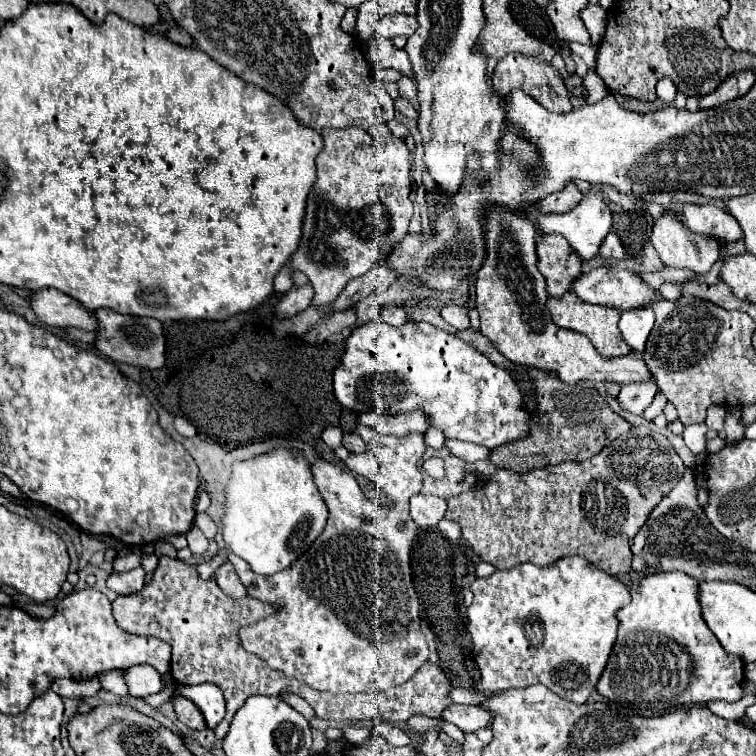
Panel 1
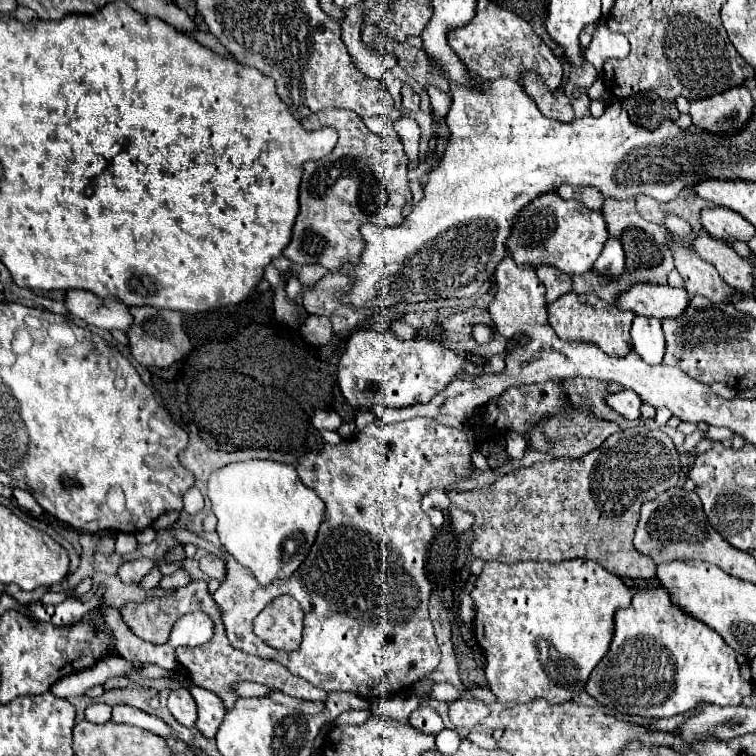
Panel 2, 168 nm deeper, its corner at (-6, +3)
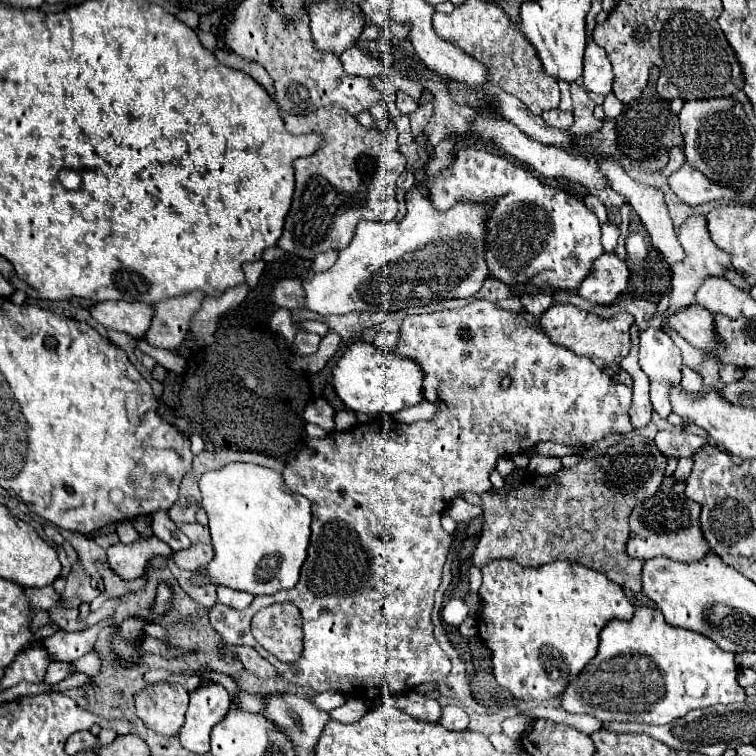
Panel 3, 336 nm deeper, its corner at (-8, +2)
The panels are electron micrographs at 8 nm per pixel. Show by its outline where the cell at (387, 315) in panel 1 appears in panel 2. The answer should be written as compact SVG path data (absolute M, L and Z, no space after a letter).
M395 321L393 325L393 333L399 337L399 339L411 339L417 331L413 327L409 327L405 321Z

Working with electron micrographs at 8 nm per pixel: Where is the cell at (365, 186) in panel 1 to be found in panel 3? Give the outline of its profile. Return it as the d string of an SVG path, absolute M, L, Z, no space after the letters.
M329 106L305 116L285 114L285 128L289 132L323 132L327 138L327 144L323 146L323 150L319 150L319 154L299 158L293 162L297 184L295 184L293 206L285 218L283 236L277 244L279 248L283 248L285 252L293 256L313 260L321 252L347 248L355 234L355 226L361 218L391 218L391 220L395 218L397 200L393 198L393 186L397 176L407 166L407 158L399 150L399 142L397 142L399 134L395 126L385 130L381 128L367 130L347 110L341 110L339 106Z

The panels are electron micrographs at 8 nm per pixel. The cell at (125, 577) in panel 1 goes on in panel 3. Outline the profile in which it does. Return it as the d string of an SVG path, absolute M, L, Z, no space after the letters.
M139 538L133 544L115 544L107 550L107 560L111 570L123 580L135 580L145 576L149 560L155 556L169 556L173 550L159 538Z

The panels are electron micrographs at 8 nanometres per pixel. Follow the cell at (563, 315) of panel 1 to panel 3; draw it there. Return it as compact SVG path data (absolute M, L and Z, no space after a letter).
M553 304L541 318L541 330L559 346L573 350L577 356L585 356L593 360L599 368L617 366L629 354L629 328L633 324L633 316L623 312L611 318L601 318L587 310L579 310L573 304Z

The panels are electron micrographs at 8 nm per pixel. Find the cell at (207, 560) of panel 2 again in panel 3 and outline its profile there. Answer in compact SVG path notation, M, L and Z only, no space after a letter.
M193 544L187 550L179 550L175 552L175 564L183 570L203 570L215 556L215 550L211 544Z

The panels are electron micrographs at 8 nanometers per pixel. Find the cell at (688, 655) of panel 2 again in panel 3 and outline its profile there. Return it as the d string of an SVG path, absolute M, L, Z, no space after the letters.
M639 606L631 620L611 620L601 632L601 644L597 656L583 668L575 682L569 682L563 692L563 708L567 712L591 714L601 722L645 722L645 724L669 724L675 718L695 710L715 704L745 702L747 694L737 682L739 666L735 664L735 654L721 650L711 638L685 630L673 628L665 622L659 608Z

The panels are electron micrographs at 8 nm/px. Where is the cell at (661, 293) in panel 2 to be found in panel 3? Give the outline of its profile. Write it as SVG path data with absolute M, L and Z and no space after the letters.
M691 304L677 312L667 312L663 326L681 334L693 348L717 346L713 332L713 314L697 304Z

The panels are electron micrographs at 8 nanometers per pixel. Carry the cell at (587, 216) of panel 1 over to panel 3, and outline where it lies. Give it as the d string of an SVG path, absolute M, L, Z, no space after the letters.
M461 148L457 154L455 164L445 170L435 182L431 182L431 200L439 210L447 210L455 206L455 202L471 200L471 202L487 202L495 196L495 208L489 214L487 222L487 266L493 278L505 282L507 286L515 284L551 284L555 288L567 288L577 290L583 282L583 278L591 272L591 262L603 252L601 246L601 224L591 214L585 204L575 198L573 194L567 194L563 190L551 188L541 184L531 172L527 172L523 166L515 164L513 160L491 154L487 150L477 148Z

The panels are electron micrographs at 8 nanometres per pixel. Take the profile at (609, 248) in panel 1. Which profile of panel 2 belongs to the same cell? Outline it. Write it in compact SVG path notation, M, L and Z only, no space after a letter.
M607 239L601 257L597 257L597 261L593 263L593 271L597 275L607 275L611 279L619 279L623 269L625 269L625 253L623 253L621 241Z

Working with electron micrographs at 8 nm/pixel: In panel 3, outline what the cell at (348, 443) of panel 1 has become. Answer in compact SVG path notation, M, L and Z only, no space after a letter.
M341 410L341 412L335 414L335 430L337 430L337 432L347 432L347 430L351 430L355 424L357 424L355 414L349 412L349 410Z

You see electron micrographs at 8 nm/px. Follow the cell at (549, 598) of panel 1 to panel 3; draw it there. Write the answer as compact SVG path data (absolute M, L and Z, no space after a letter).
M495 560L483 566L479 596L483 600L479 614L479 636L493 652L493 674L497 682L507 688L519 702L549 702L559 698L567 684L579 676L587 662L599 650L599 634L613 618L629 620L635 612L621 586L611 582L605 574L577 564L577 562L551 562L539 568L521 568L511 560Z

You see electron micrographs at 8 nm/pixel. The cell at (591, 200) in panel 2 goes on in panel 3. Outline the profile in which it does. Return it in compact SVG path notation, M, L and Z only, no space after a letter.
M587 194L587 196L583 198L583 204L585 204L601 222L607 220L607 208L603 206L603 202L601 202L595 194Z

